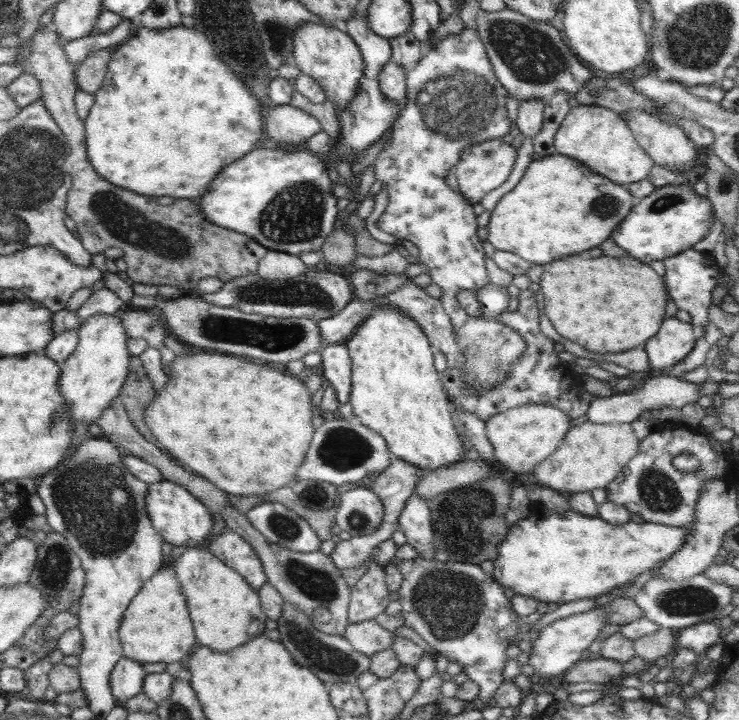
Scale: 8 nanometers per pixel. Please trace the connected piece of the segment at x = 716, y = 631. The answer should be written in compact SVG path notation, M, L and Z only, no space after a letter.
M698 622L686 629L676 631L677 645L680 648L692 649L703 656L706 650L716 644L720 638L720 626L718 622Z

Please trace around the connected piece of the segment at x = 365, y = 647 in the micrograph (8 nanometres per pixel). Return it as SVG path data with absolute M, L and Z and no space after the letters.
M376 621L349 622L344 632L344 638L354 650L371 657L380 650L391 648L394 634L378 625Z

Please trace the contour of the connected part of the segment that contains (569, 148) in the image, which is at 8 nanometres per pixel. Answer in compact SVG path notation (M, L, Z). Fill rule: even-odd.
M603 106L572 107L554 135L554 148L558 154L574 158L604 178L624 186L646 179L655 165L654 160L636 142L623 117Z

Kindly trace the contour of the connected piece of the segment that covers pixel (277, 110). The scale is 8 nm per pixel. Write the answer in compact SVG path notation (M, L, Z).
M292 104L270 106L263 120L264 135L268 136L268 138L272 138L276 146L279 144L286 144L286 146L298 148L298 146L302 146L304 142L307 142L311 136L318 134L318 132L322 130L321 124L318 122L317 118L314 118L310 113L300 108L296 108Z

